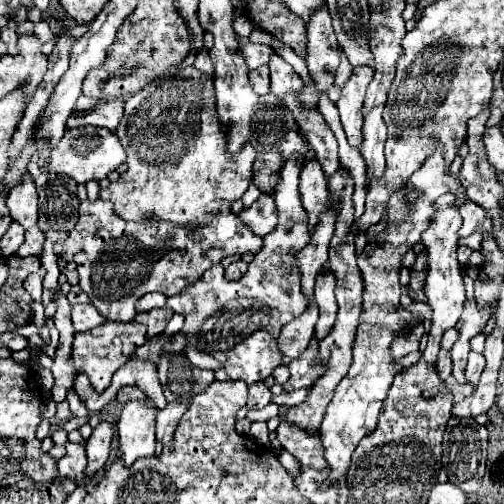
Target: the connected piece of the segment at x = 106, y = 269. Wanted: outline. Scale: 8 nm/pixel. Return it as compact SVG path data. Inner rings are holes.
M81 201L77 223L67 239L57 243L55 253L77 263L79 287L107 321L133 321L135 303L145 293L157 291L173 297L223 257L257 253L261 247L263 239L255 237L225 207L201 227L183 227L165 221L123 221L113 213L109 201Z

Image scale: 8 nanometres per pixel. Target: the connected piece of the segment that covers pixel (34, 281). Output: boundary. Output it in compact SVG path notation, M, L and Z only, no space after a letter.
M39 269L35 273L31 273L27 279L25 279L25 289L27 293L33 297L33 301L41 301L41 281L43 281L43 275L45 275L45 269Z

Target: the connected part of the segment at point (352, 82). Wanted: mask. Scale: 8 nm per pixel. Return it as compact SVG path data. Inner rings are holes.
M369 65L355 67L349 81L341 89L341 97L337 101L341 123L347 133L349 145L355 145L355 147L359 147L361 143L361 125L363 125L361 107L365 99L365 89L371 79L373 79L373 69Z

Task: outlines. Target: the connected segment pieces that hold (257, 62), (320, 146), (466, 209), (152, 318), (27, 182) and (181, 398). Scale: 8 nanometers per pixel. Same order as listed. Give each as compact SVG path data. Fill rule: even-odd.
M239 41L239 53L243 53L243 59L247 61L249 71L269 63L269 55L271 55L271 47L263 45L263 43L249 43L249 41Z
M287 93L285 105L293 113L307 143L313 147L313 151L325 171L325 177L335 173L339 167L337 141L335 141L333 131L325 123L323 115L319 113L319 109L299 109L299 93Z
M467 201L459 207L459 213L463 217L463 225L459 229L459 237L467 237L471 233L485 233L491 231L491 215L473 201Z
M165 305L165 307L161 307L161 309L153 309L153 311L149 311L149 313L137 313L135 323L147 325L147 329L149 329L149 331L147 331L147 339L151 339L151 337L155 337L155 335L159 335L159 333L165 331L165 327L167 327L171 315L173 315L173 311Z
M27 171L23 173L21 181L9 191L7 207L9 207L9 213L11 213L13 221L23 225L25 229L29 229L37 223L37 219L39 219L37 191L35 191L35 183L33 183L33 179Z
M165 355L159 363L159 381L163 385L163 393L167 401L173 403L189 403L195 395L199 395L211 381L215 381L215 375L211 371L197 369L189 363L189 359Z

